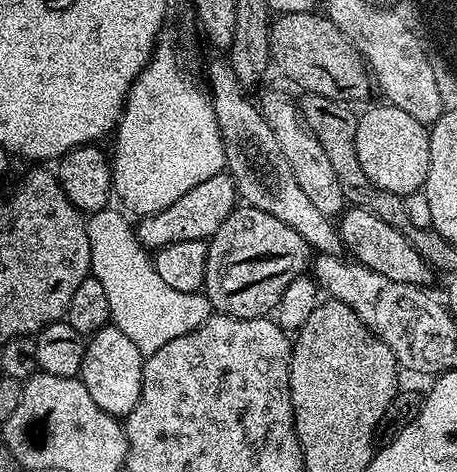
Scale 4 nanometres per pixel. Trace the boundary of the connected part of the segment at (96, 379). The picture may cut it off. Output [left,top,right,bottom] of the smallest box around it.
[80,324,144,419]

